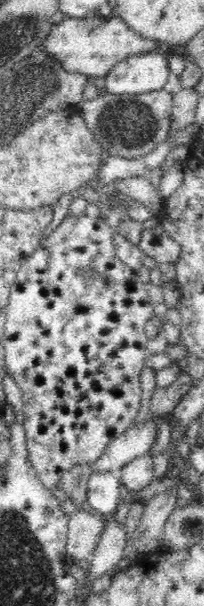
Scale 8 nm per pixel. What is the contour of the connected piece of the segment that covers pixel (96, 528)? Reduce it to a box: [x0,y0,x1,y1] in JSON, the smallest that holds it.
[66,510,106,561]

